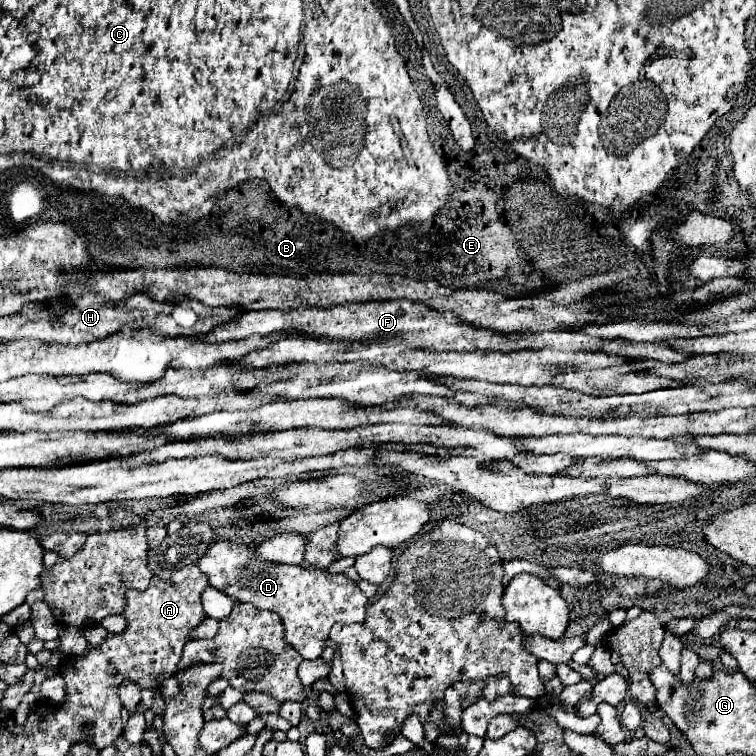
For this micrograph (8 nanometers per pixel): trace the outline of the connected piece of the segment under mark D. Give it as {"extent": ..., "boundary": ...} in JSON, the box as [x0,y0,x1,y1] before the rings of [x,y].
{"extent":[198,541,370,659],"boundary":[[[218,541],[212,545],[204,559],[198,561],[200,571],[210,579],[210,585],[218,591],[234,597],[240,603],[252,603],[256,609],[272,611],[284,625],[284,639],[304,659],[318,659],[324,651],[330,627],[334,623],[364,623],[366,605],[370,599],[358,589],[358,585],[342,573],[328,573],[318,567],[268,563],[256,557],[256,549],[230,541]]]}

